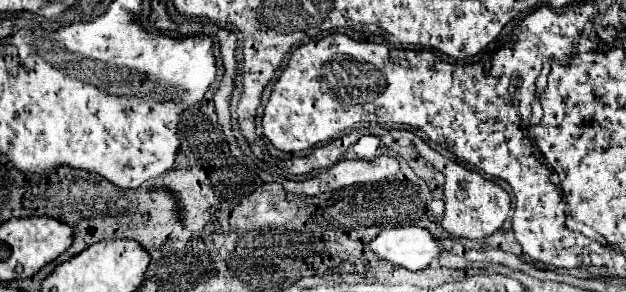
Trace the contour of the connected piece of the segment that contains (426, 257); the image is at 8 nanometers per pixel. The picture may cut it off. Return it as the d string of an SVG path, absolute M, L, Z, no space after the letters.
M420 227L384 229L370 241L370 251L384 261L400 265L410 271L428 267L440 257L442 247L434 237Z

